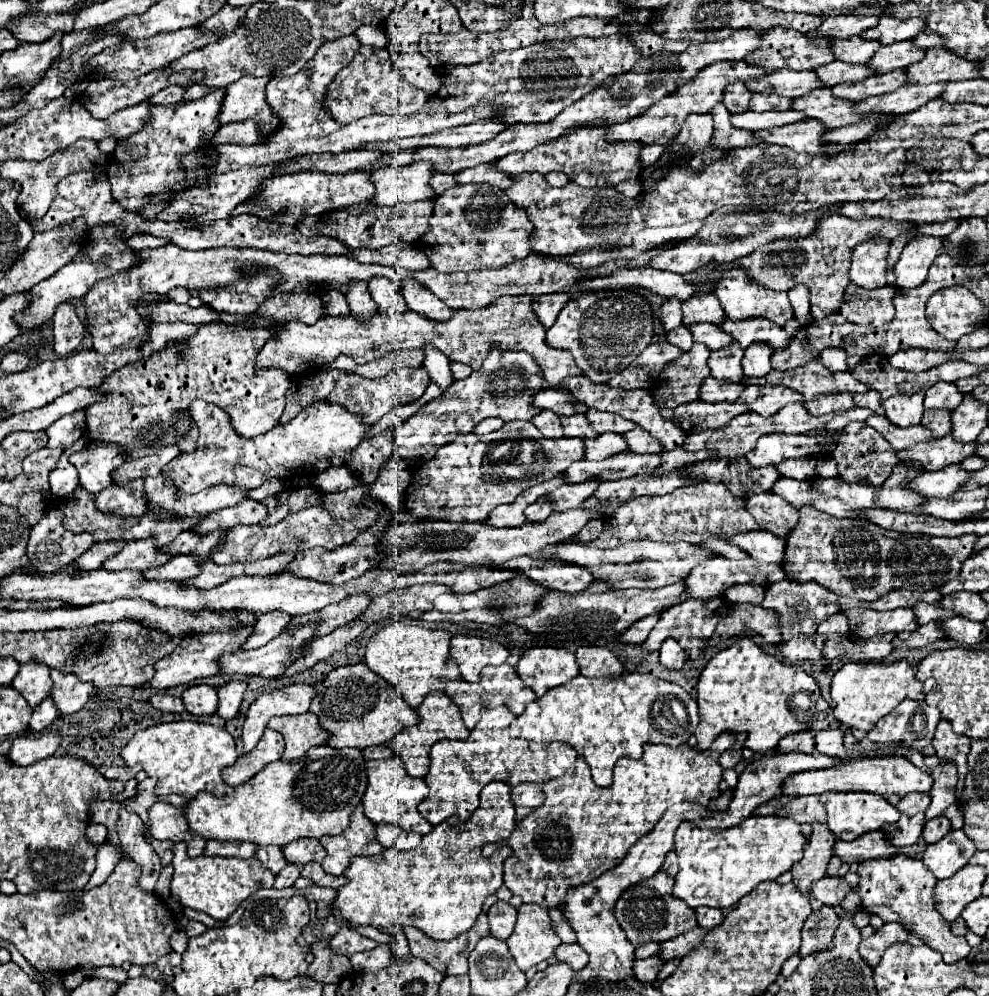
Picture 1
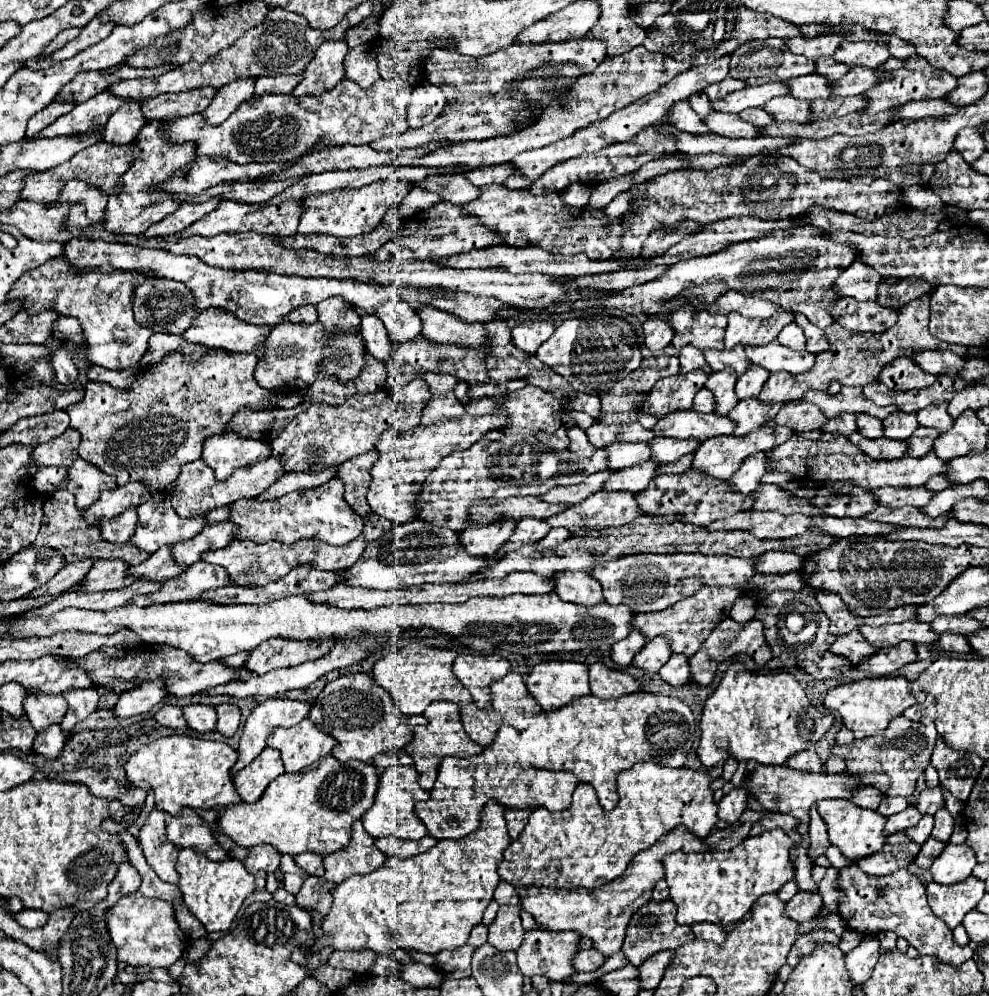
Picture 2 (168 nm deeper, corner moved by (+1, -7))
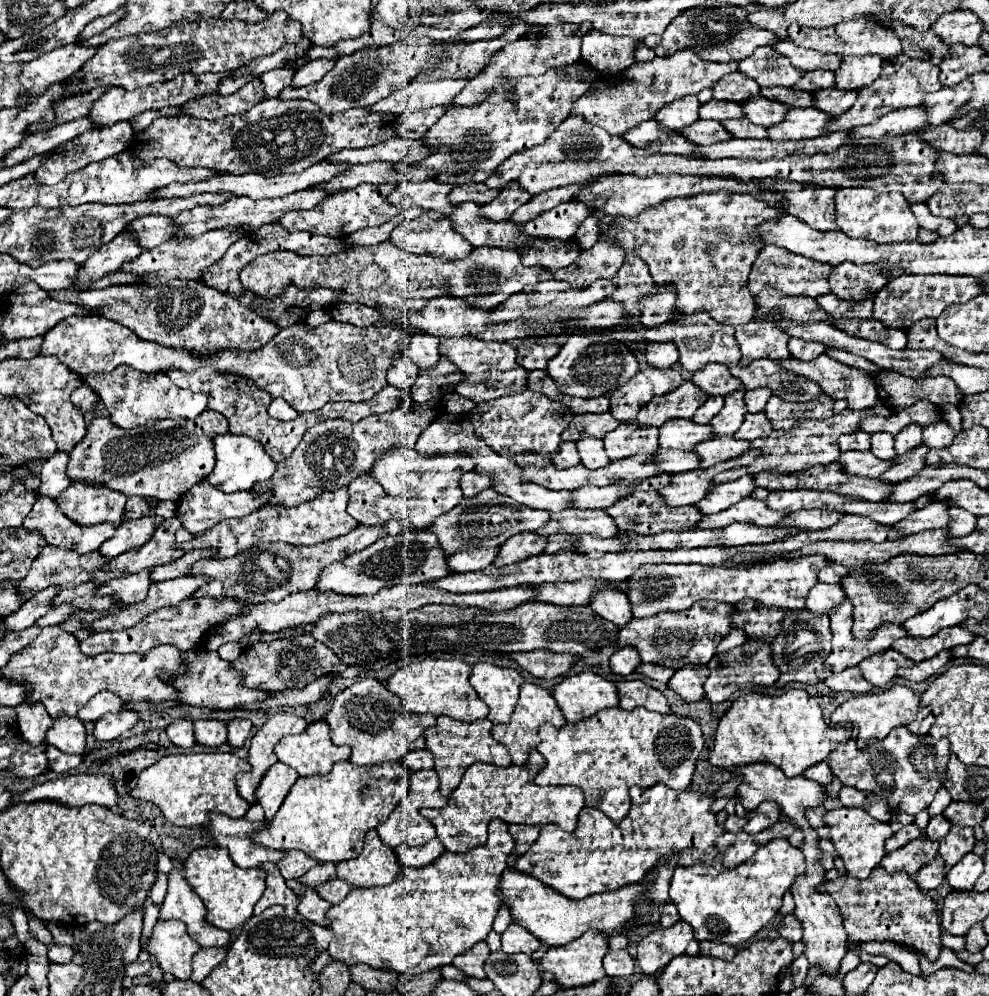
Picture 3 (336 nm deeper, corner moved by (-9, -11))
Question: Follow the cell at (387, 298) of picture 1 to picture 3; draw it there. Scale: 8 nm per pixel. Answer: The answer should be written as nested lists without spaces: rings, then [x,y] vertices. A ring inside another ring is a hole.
[[[413,334],[411,344],[409,344],[409,356],[421,370],[435,368],[435,364],[441,358],[439,338],[429,336],[429,334]]]

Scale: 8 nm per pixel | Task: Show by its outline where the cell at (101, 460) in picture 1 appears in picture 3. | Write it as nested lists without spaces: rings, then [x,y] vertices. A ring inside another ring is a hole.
[[[73,482],[61,492],[57,504],[59,510],[79,526],[91,526],[101,522],[121,524],[127,496],[109,488],[97,488],[83,482]]]

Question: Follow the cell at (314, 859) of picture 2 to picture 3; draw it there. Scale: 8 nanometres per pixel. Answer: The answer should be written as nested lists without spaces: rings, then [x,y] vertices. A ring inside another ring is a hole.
[[[325,862],[325,864],[319,864],[319,866],[311,868],[311,870],[301,878],[301,882],[303,882],[307,888],[315,890],[319,884],[329,882],[329,880],[333,880],[333,878],[337,878],[337,876],[335,876],[335,864]]]

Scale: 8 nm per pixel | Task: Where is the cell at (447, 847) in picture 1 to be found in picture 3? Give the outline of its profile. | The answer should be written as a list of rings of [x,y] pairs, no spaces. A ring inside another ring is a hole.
[[[491,820],[489,840],[485,846],[477,846],[475,850],[467,850],[463,854],[443,852],[425,868],[401,866],[397,878],[387,886],[353,888],[341,904],[327,910],[327,918],[331,920],[329,928],[333,932],[333,940],[327,948],[327,960],[343,962],[349,968],[355,964],[367,964],[371,968],[391,970],[405,976],[415,976],[451,964],[457,954],[467,952],[491,932],[493,918],[501,906],[497,886],[513,848],[515,842],[511,840],[507,824],[501,820]]]

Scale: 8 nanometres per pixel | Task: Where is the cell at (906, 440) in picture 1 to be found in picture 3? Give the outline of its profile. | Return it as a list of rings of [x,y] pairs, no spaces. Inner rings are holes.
[[[857,450],[841,452],[837,462],[843,468],[843,472],[849,472],[851,476],[861,476],[861,478],[875,478],[887,468],[891,468],[891,462],[875,458],[873,452],[857,452]]]

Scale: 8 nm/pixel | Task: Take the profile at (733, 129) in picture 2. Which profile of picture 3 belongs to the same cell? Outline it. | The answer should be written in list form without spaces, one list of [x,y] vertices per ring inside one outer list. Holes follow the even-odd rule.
[[[697,120],[689,128],[681,128],[679,134],[697,146],[715,144],[731,138],[731,134],[721,126],[721,122],[715,122],[715,120]]]

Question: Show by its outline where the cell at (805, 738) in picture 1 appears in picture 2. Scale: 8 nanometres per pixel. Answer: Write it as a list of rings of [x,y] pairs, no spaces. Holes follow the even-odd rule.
[[[813,750],[797,752],[797,756],[789,756],[789,760],[785,764],[789,768],[801,770],[801,772],[821,772],[823,770],[823,762],[821,762],[821,758]]]

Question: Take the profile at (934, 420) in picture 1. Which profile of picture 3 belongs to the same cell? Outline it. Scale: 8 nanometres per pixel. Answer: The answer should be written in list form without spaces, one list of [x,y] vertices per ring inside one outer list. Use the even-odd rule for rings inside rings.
[[[923,444],[923,446],[915,448],[913,452],[897,456],[893,460],[891,468],[879,476],[879,480],[887,482],[887,484],[897,484],[897,482],[911,478],[913,474],[917,474],[925,468],[925,454],[927,454],[927,446]]]

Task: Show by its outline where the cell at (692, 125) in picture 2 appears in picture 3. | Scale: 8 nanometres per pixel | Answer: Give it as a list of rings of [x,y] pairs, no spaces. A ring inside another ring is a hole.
[[[683,96],[683,100],[673,100],[667,104],[667,108],[659,110],[659,116],[655,120],[671,130],[681,130],[695,120],[699,120],[699,100],[697,96]]]

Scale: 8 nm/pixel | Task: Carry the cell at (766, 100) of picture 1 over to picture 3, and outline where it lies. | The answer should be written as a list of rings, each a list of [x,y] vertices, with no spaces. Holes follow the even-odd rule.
[[[739,118],[739,120],[723,120],[721,122],[727,132],[735,138],[767,138],[767,128],[751,124],[747,118]]]

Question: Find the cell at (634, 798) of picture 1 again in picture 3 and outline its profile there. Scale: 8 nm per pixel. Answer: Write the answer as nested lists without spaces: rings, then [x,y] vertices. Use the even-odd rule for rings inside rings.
[[[657,784],[647,790],[631,788],[631,810],[619,824],[609,820],[597,808],[583,808],[575,832],[563,832],[555,824],[541,828],[539,840],[515,860],[515,868],[535,876],[545,886],[559,894],[581,900],[591,894],[619,890],[637,884],[657,864],[661,856],[695,848],[701,854],[711,854],[715,840],[723,834],[711,812],[713,796],[691,790],[671,790]]]

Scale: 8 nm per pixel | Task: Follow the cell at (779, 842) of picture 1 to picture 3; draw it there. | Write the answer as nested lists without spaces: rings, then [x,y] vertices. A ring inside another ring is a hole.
[[[777,838],[761,846],[747,862],[717,876],[699,876],[693,868],[677,866],[669,896],[677,906],[681,920],[693,928],[697,942],[711,940],[737,948],[753,938],[779,912],[783,894],[801,872],[805,872],[803,852],[785,838]]]

